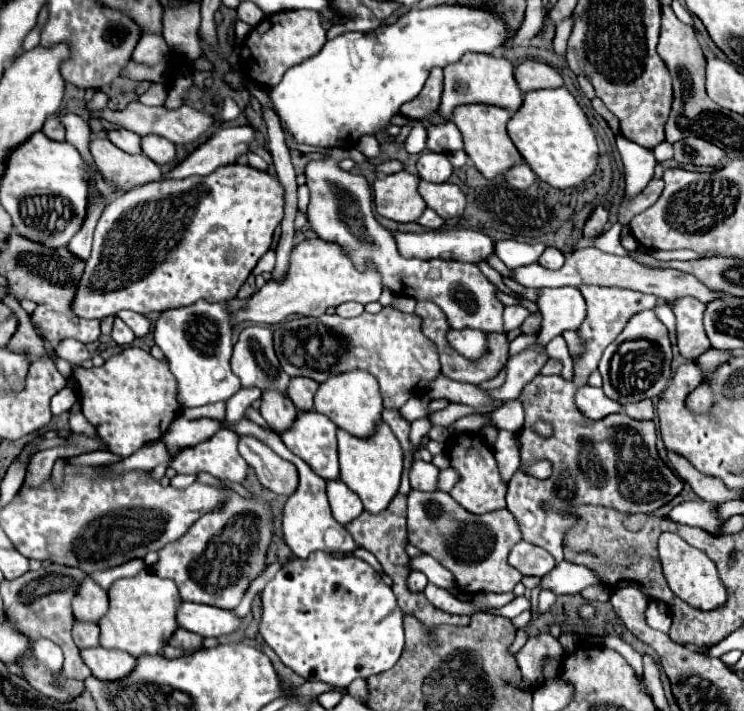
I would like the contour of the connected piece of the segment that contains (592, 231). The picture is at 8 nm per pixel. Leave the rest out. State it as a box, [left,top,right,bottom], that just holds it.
[584,205,608,239]

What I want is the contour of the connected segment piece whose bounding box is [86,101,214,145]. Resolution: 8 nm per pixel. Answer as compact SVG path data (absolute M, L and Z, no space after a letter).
M140 101L136 103L130 103L124 111L110 111L108 107L106 109L100 109L100 111L92 111L86 107L86 111L90 113L90 117L96 117L96 119L106 119L114 125L122 125L134 133L138 133L140 137L144 135L160 135L160 137L166 137L168 141L176 143L176 145L186 145L186 143L192 143L196 141L204 131L208 131L212 125L214 125L214 119L206 113L200 113L188 105L182 105L180 109L176 111L168 111L166 107L146 107L142 105Z

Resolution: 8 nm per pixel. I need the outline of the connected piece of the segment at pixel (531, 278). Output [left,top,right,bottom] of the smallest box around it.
[512,249,724,303]

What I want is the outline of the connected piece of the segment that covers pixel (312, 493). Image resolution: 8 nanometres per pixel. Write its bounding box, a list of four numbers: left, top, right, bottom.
[234,419,358,559]

